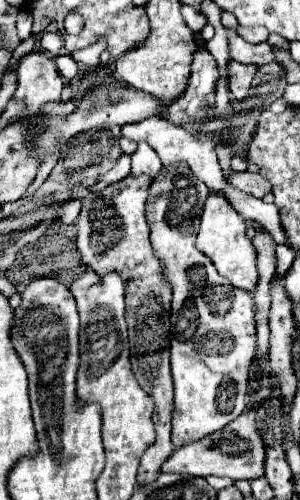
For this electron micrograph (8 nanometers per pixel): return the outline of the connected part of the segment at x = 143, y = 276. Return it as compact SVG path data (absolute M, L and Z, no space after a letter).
M125 178L119 184L105 188L103 192L87 192L83 198L83 210L79 214L79 238L77 250L81 252L81 262L89 266L97 276L107 276L109 272L117 272L125 282L125 302L127 308L137 308L147 296L157 296L161 300L161 308L171 308L171 290L163 278L161 262L155 258L151 242L149 242L149 226L145 220L145 202L149 196L149 178Z

